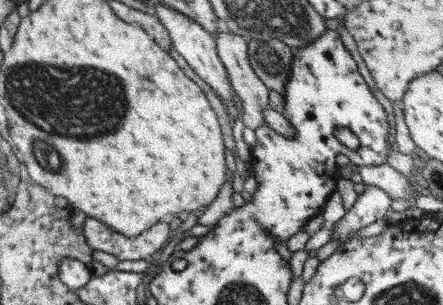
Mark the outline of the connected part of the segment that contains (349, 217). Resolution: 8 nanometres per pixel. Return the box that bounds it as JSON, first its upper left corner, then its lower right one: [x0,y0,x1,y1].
[330,185,392,243]

